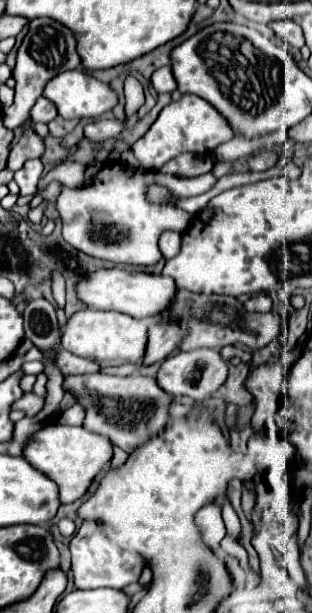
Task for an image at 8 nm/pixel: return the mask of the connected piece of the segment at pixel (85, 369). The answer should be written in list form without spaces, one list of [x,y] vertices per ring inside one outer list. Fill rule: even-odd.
[[[61,349],[56,355],[54,364],[63,375],[96,373],[100,370],[96,362],[73,355],[64,349]]]

